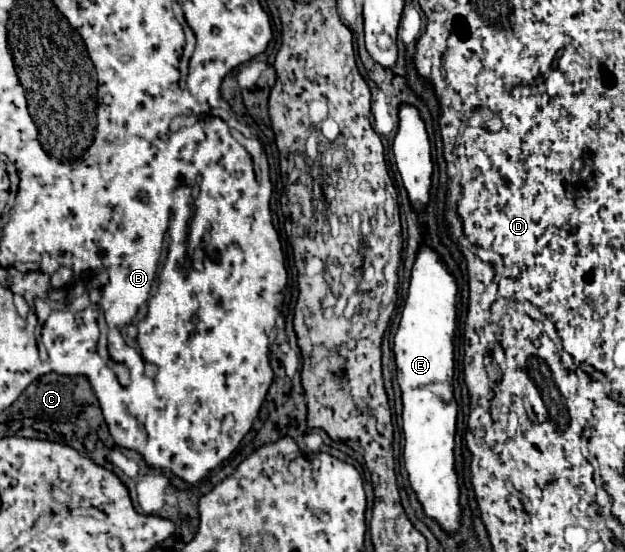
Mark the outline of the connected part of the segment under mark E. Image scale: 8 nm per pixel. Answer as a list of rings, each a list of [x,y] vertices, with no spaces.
[[[422,246],[412,266],[412,278],[408,288],[408,300],[400,318],[398,332],[394,336],[394,358],[398,366],[398,384],[402,388],[404,402],[404,466],[410,476],[410,484],[424,506],[424,512],[432,516],[444,530],[456,532],[460,526],[458,506],[458,476],[454,470],[454,434],[456,434],[456,402],[444,402],[434,394],[434,382],[454,376],[454,330],[456,330],[456,280],[442,264],[440,256],[430,248]]]

